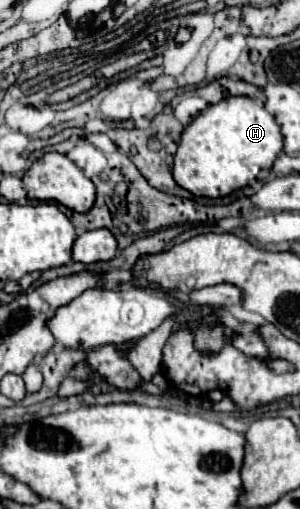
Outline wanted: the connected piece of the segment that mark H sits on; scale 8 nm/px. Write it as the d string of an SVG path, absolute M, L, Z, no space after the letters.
M228 97L216 105L208 105L182 133L182 141L174 155L172 173L176 183L198 197L226 197L228 193L246 187L258 177L262 169L270 169L278 153L282 151L282 133L276 119L264 109L262 101L250 97Z

